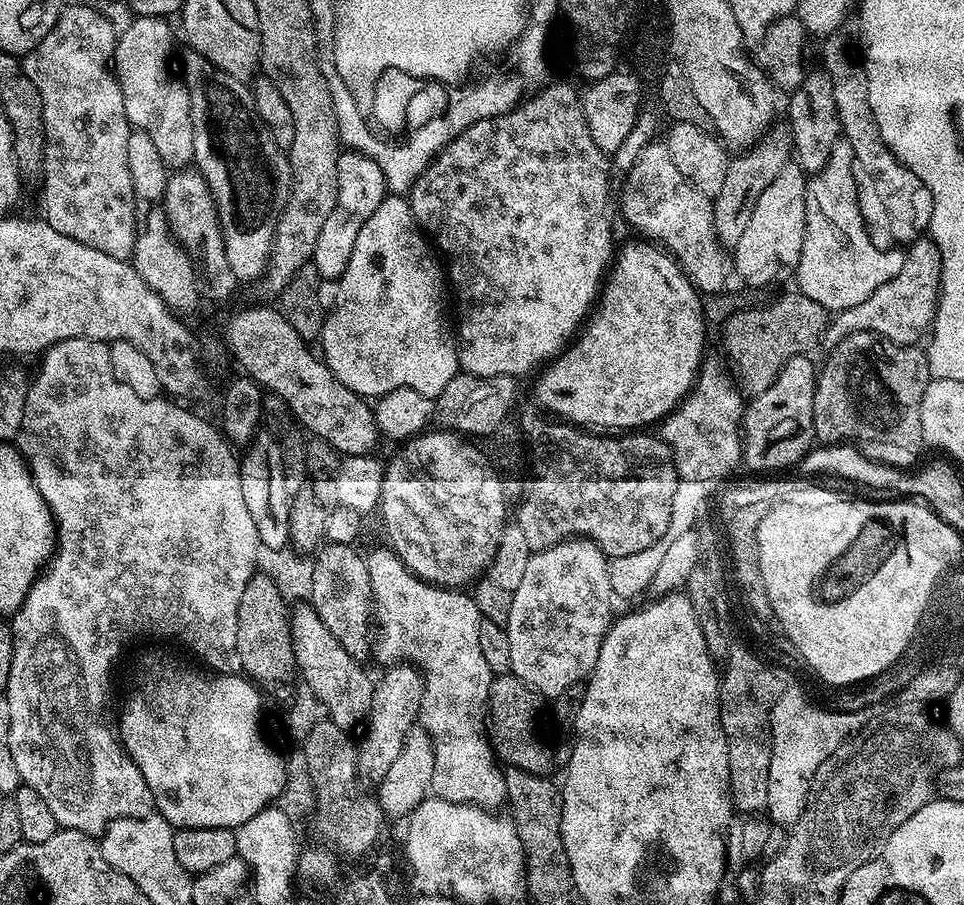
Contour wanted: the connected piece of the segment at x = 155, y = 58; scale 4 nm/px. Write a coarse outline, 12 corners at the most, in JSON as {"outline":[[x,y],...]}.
{"outline":[[132,18],[114,71],[126,118],[169,169],[193,163],[172,28]]}

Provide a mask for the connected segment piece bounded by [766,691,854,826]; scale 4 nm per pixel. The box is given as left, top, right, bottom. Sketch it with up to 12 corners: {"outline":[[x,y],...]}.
{"outline":[[789,691],[772,711],[767,815],[798,822],[853,713]]}

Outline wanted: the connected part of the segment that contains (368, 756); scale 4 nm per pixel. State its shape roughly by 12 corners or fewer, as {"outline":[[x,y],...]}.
{"outline":[[419,668],[375,681],[356,754],[361,781],[386,778],[424,704]]}

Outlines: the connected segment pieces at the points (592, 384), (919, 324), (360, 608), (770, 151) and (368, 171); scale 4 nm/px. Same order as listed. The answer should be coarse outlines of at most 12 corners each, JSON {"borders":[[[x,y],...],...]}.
{"borders":[[[663,247],[615,253],[535,377],[553,417],[659,425],[704,356],[701,293]],[[921,238],[898,275],[831,317],[827,343],[875,332],[919,345],[939,301],[940,251]],[[350,544],[315,553],[310,606],[342,650],[374,652],[368,562]],[[773,123],[729,159],[712,205],[736,249],[762,190],[793,159],[791,127]],[[341,151],[338,198],[310,261],[339,281],[388,183],[374,158]]]}

